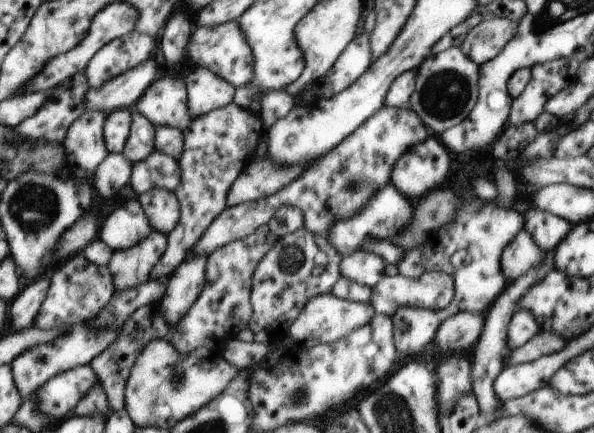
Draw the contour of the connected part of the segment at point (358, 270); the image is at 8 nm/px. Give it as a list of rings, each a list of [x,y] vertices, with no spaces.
[[[358,250],[350,255],[343,256],[340,271],[346,279],[372,289],[385,275],[385,267],[385,259],[376,252]]]

